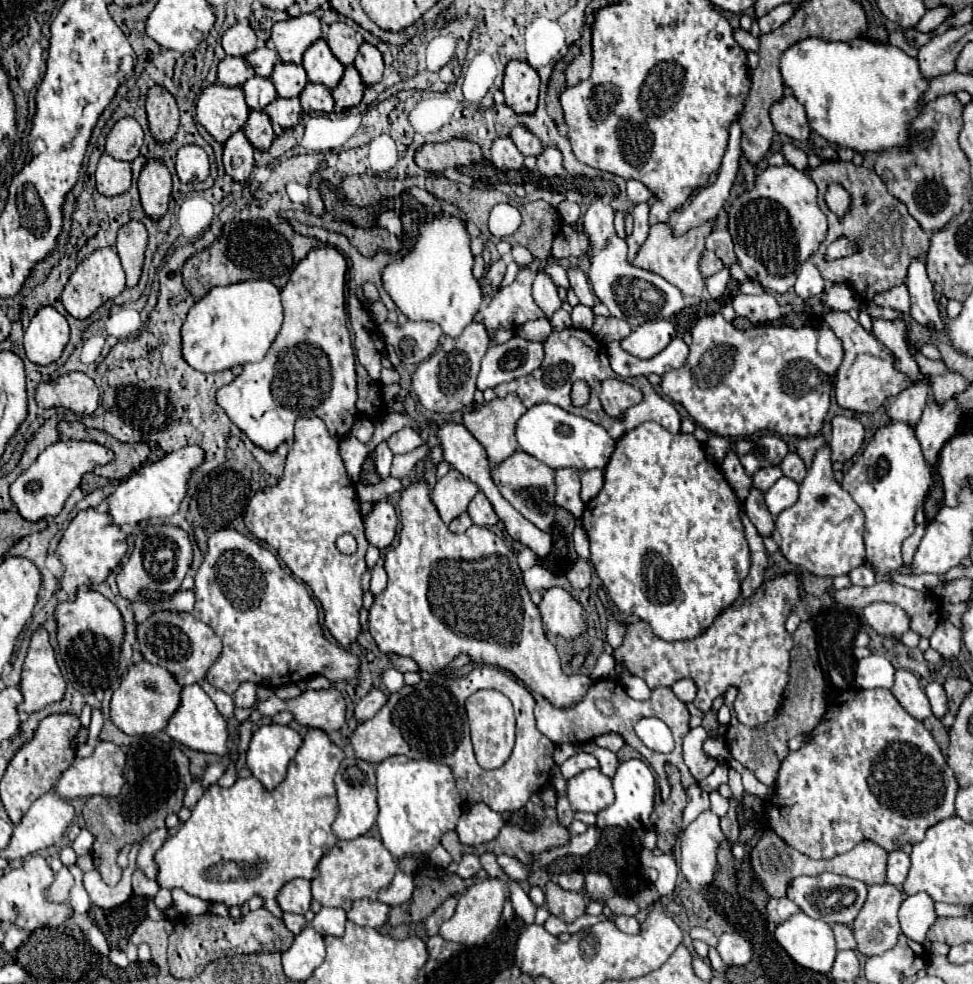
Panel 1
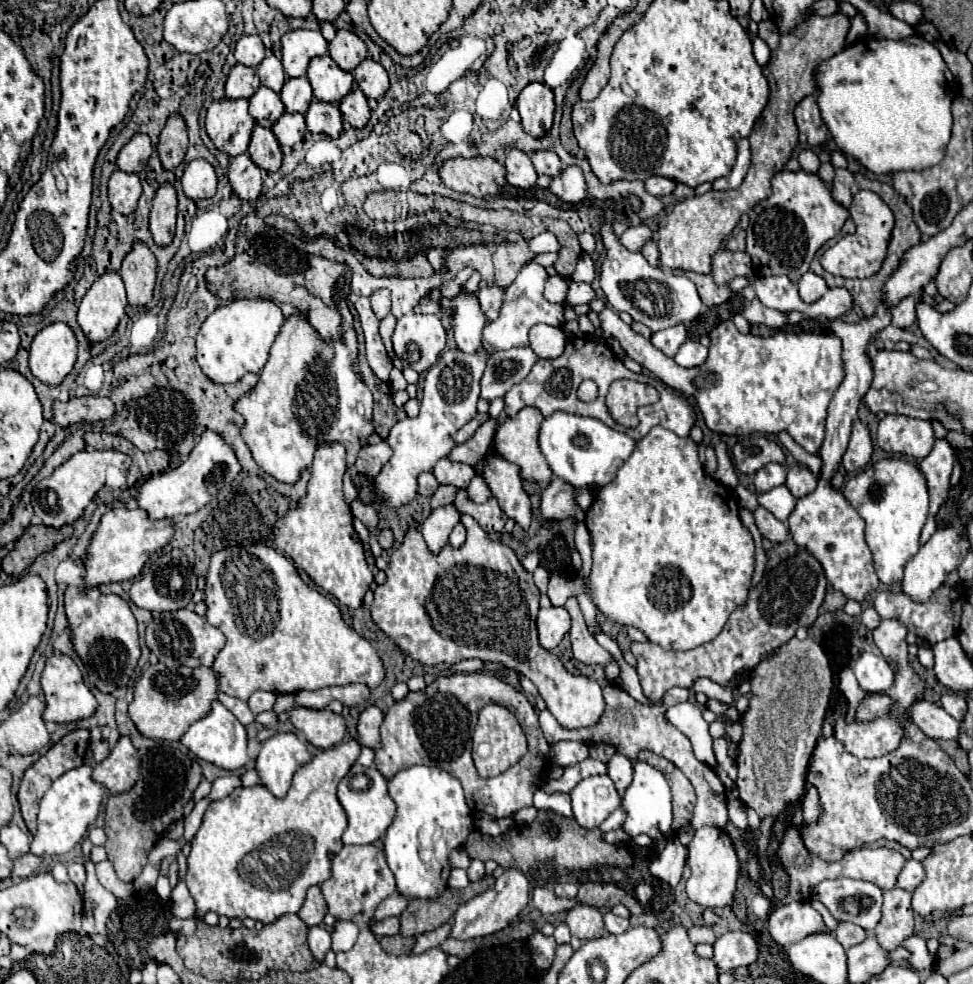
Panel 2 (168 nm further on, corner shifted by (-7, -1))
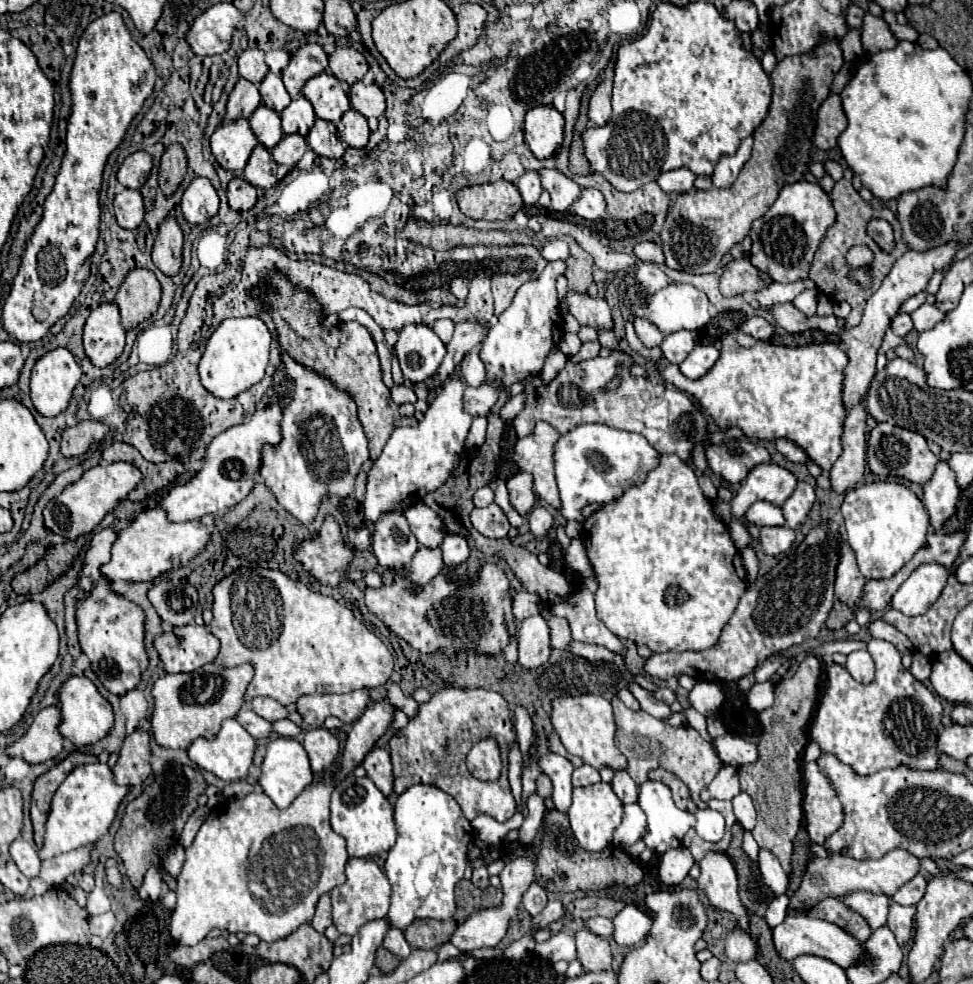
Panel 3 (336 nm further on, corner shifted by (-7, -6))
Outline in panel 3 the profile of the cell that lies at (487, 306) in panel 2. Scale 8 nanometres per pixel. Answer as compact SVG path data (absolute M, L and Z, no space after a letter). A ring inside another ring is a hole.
M462 321L462 323L458 323L456 329L454 329L452 341L446 345L448 355L444 357L444 361L442 361L442 365L438 369L438 375L434 377L430 389L438 387L448 375L452 375L456 371L456 365L462 361L462 357L470 349L478 347L482 343L482 339L486 337L486 333L488 333L488 327L484 323L480 323L480 321Z

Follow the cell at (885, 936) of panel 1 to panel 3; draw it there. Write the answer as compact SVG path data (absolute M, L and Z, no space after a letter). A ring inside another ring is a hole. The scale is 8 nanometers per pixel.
M890 901L890 909L888 909L888 923L886 927L890 927L890 931L894 933L898 945L906 945L910 941L910 935L912 935L912 921L914 921L914 913L916 913L916 907L910 905L910 907L902 907L900 903L894 903Z

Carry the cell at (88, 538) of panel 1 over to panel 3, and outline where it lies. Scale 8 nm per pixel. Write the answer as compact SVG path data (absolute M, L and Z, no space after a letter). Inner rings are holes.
M160 507L148 509L138 513L128 527L124 527L114 545L112 545L112 559L100 567L100 573L108 581L152 581L158 575L188 563L198 551L206 547L206 541L214 529L214 517L206 515L196 521L186 523L172 523L166 519L166 513Z

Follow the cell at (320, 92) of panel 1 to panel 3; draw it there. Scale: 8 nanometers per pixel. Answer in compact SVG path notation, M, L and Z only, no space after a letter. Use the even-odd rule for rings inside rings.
M316 119L314 127L306 135L306 141L316 155L332 157L332 159L340 159L346 149L346 143L342 143L342 139L338 139L336 125L330 121L324 121L324 119Z

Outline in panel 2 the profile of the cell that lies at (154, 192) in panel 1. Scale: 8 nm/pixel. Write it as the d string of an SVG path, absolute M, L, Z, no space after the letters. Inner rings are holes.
M164 184L152 202L150 212L150 232L156 246L168 246L176 230L176 190L170 184Z

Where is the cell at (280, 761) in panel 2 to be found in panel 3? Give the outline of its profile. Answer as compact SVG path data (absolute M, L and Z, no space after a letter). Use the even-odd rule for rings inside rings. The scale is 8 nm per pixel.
M278 737L268 743L266 757L262 761L262 775L260 775L258 783L262 785L264 793L276 803L278 809L286 809L302 793L302 789L312 783L312 779L314 779L314 773L310 769L308 755L296 739Z

